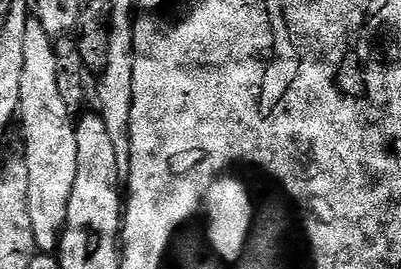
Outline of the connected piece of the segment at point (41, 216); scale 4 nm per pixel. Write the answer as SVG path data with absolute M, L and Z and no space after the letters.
M36 17L27 18L23 35L23 69L20 73L20 101L17 122L22 122L22 147L28 165L28 214L32 216L32 233L36 237L36 248L42 253L54 253L58 249L58 236L66 221L68 197L76 177L76 126L75 116L60 98L60 88L56 86L56 53L52 36Z

